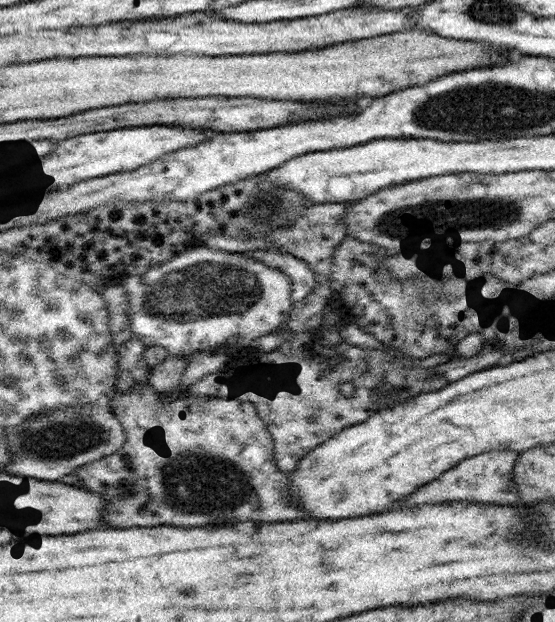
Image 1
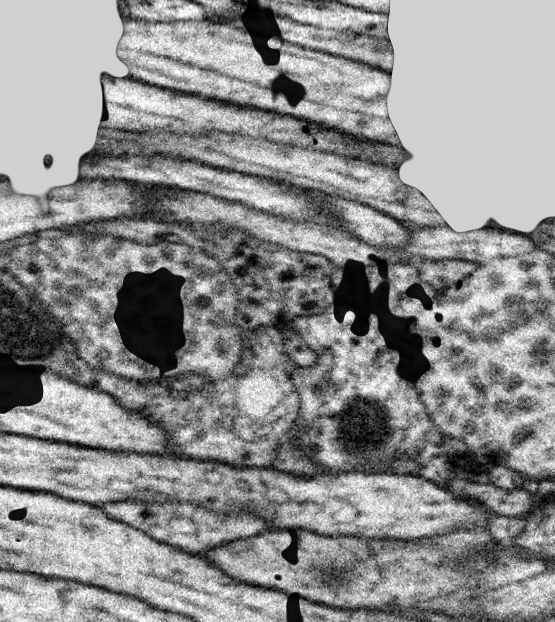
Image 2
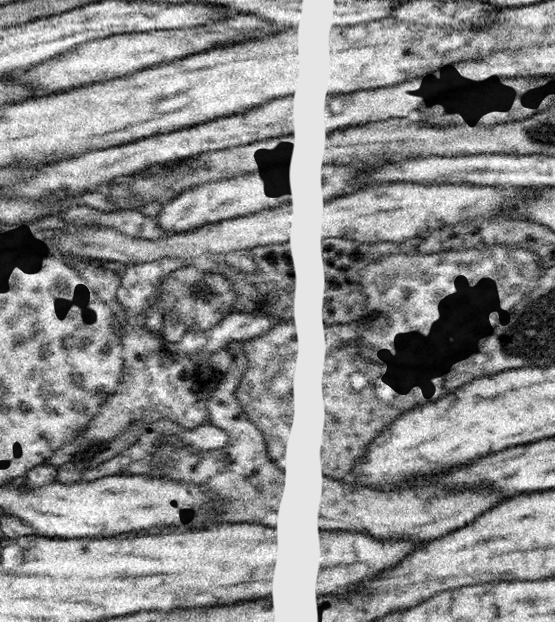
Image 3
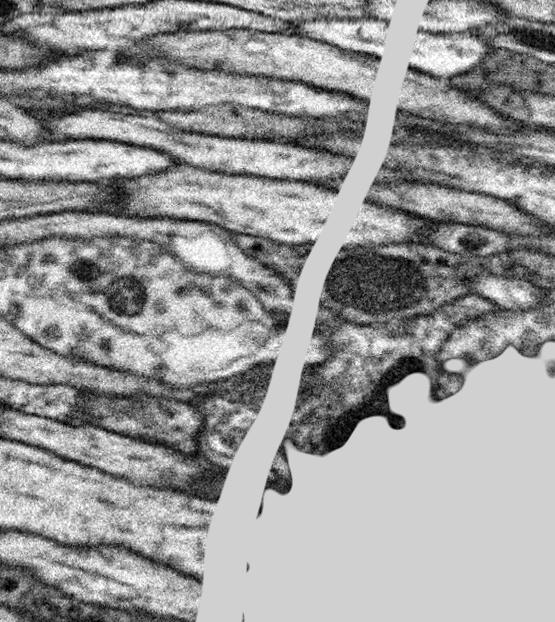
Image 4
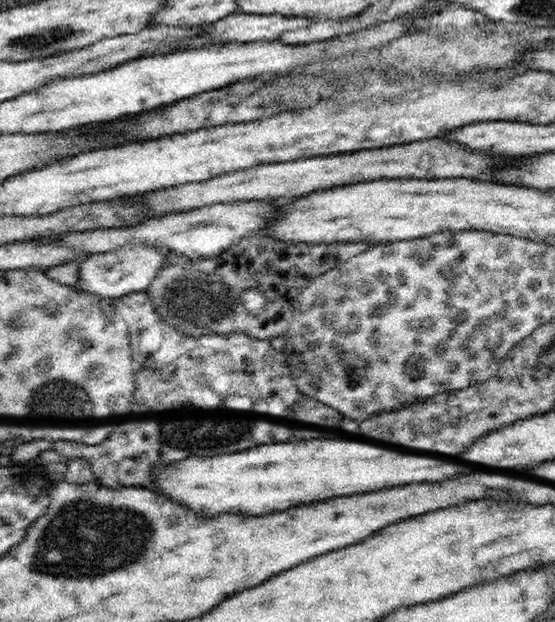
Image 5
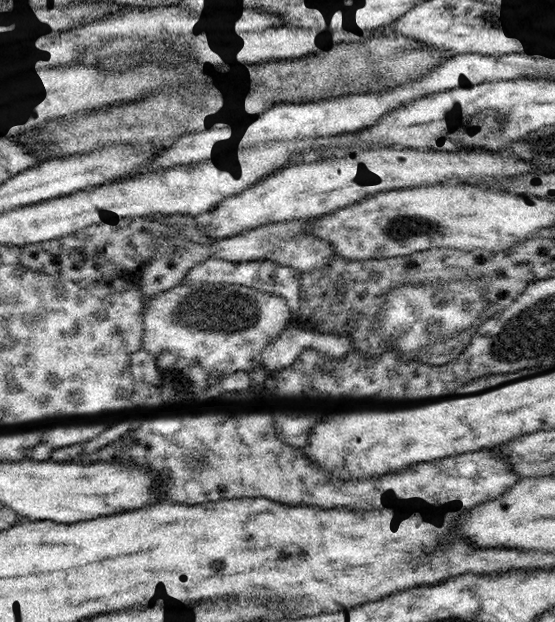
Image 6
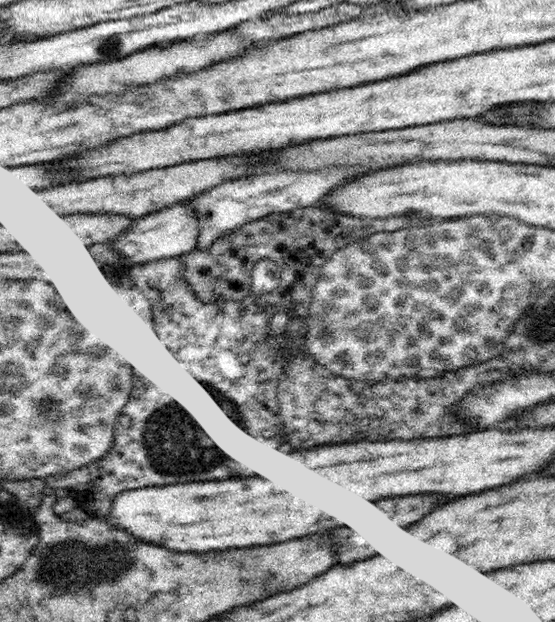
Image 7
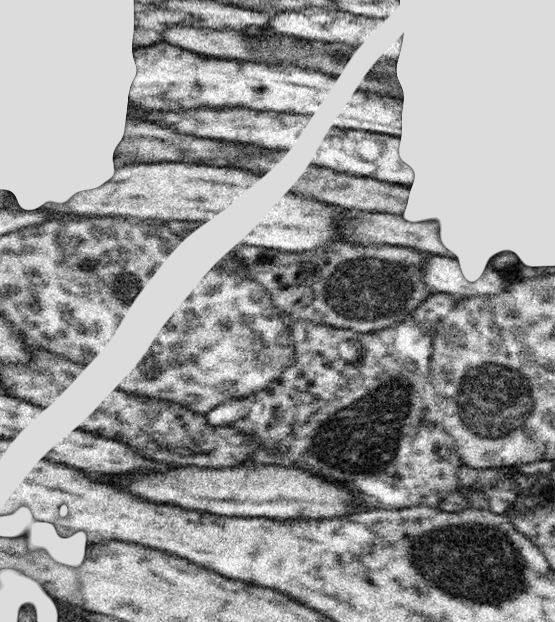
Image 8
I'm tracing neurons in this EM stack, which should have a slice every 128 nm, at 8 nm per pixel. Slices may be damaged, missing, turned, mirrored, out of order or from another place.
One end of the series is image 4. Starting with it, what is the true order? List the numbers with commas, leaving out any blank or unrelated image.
4, 8, 5, 7, 2, 3, 6, 1

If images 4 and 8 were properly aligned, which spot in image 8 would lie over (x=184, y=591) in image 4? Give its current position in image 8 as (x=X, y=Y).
(x=216, y=605)

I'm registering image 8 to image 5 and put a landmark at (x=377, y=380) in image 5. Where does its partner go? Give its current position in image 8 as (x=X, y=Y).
(x=187, y=379)

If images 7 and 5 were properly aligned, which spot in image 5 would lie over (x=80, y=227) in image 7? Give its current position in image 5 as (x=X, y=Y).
(x=65, y=249)

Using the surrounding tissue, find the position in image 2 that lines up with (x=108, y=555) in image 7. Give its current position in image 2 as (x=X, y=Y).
(x=437, y=545)

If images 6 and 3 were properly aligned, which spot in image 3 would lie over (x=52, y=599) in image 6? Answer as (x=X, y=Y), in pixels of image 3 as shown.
(x=33, y=608)

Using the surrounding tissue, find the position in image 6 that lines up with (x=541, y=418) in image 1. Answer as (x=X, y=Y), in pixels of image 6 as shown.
(x=539, y=409)

